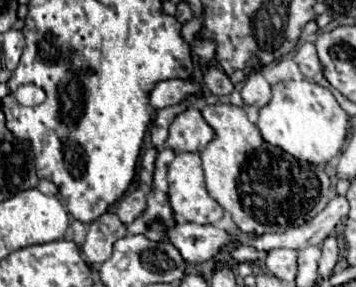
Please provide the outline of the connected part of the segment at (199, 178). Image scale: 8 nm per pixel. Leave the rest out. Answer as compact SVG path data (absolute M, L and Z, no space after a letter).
M179 153L169 165L167 177L169 177L169 203L173 213L183 217L185 221L201 223L201 225L217 223L223 217L223 207L207 193L199 153Z

